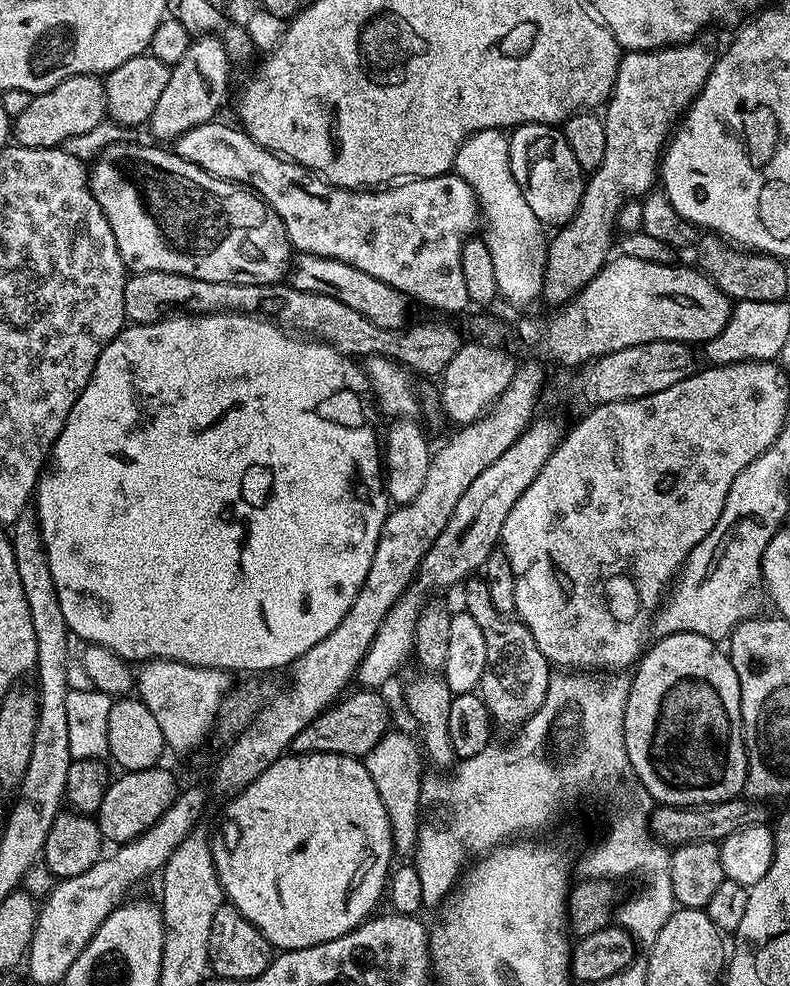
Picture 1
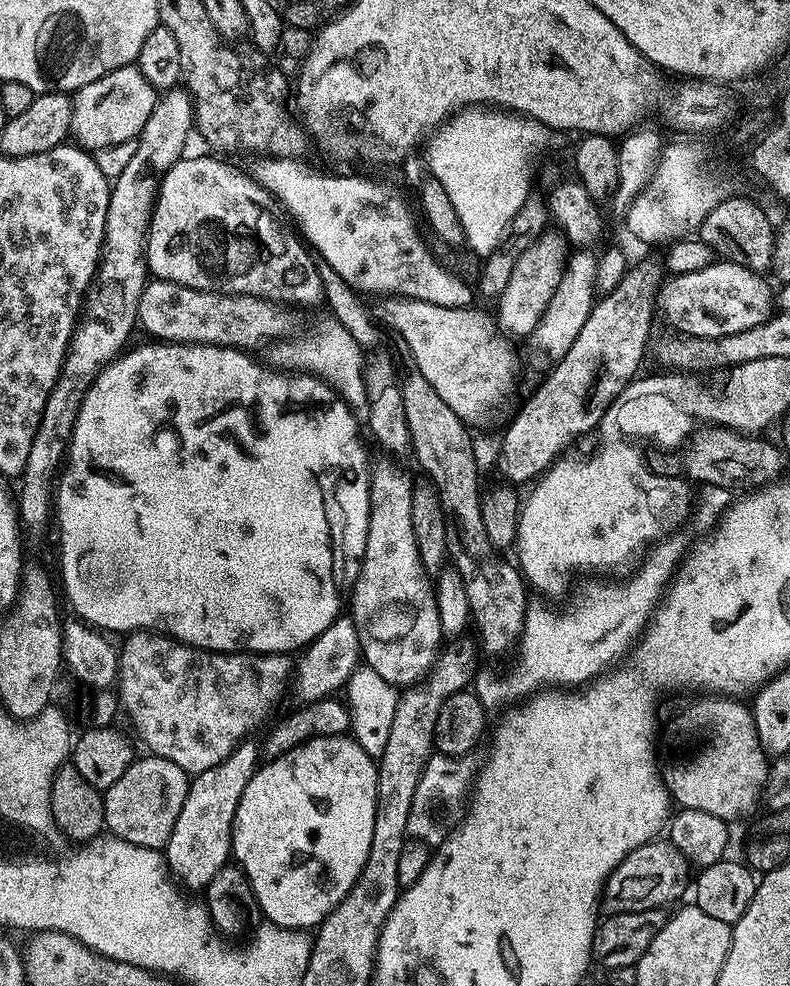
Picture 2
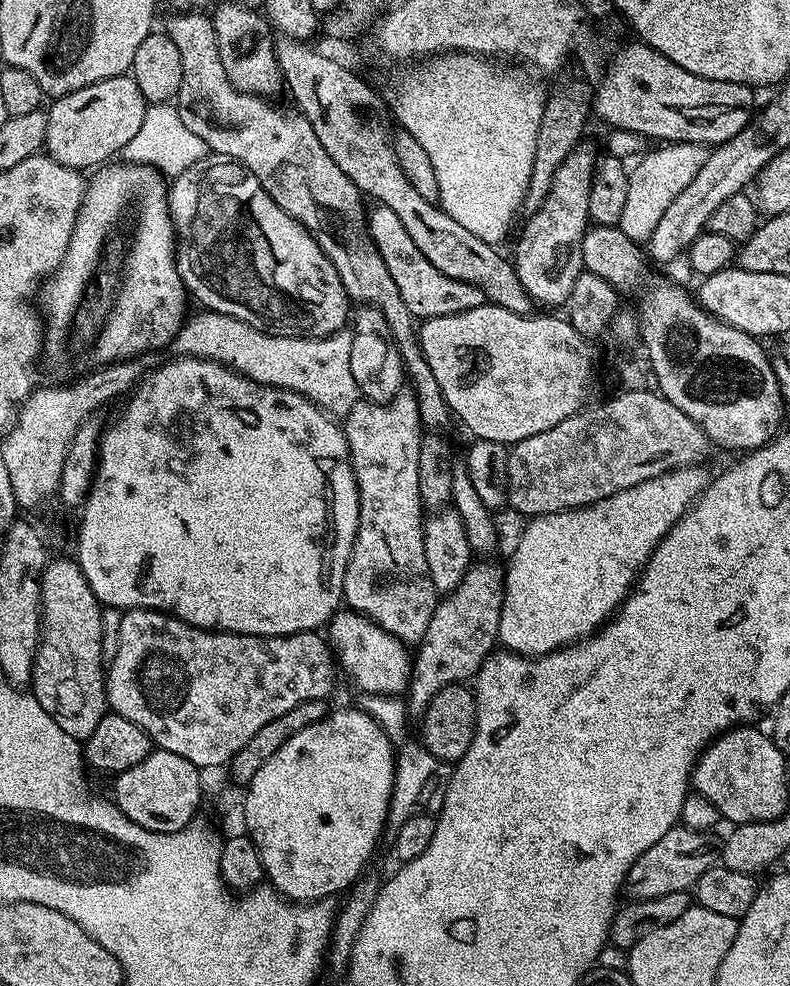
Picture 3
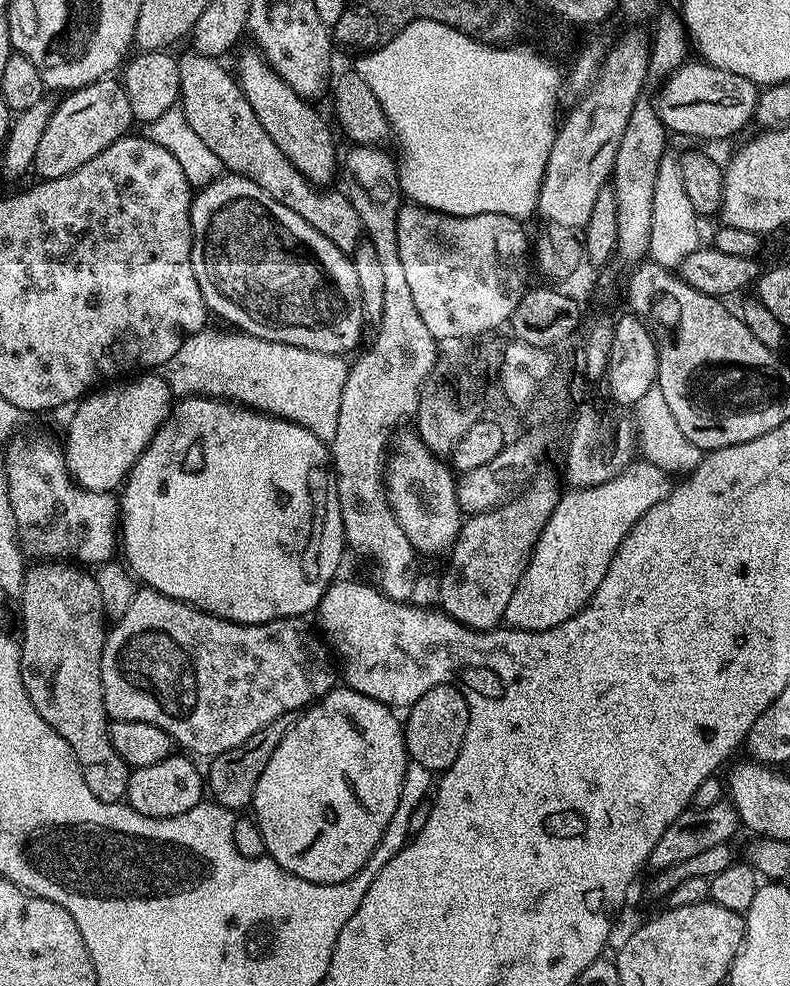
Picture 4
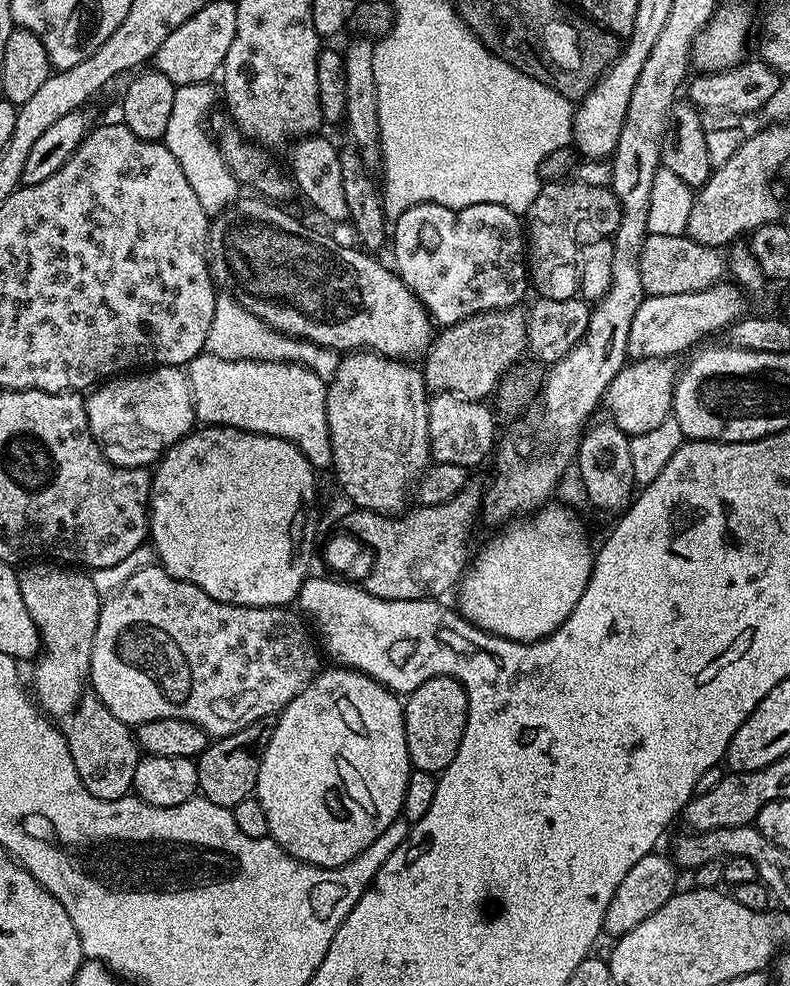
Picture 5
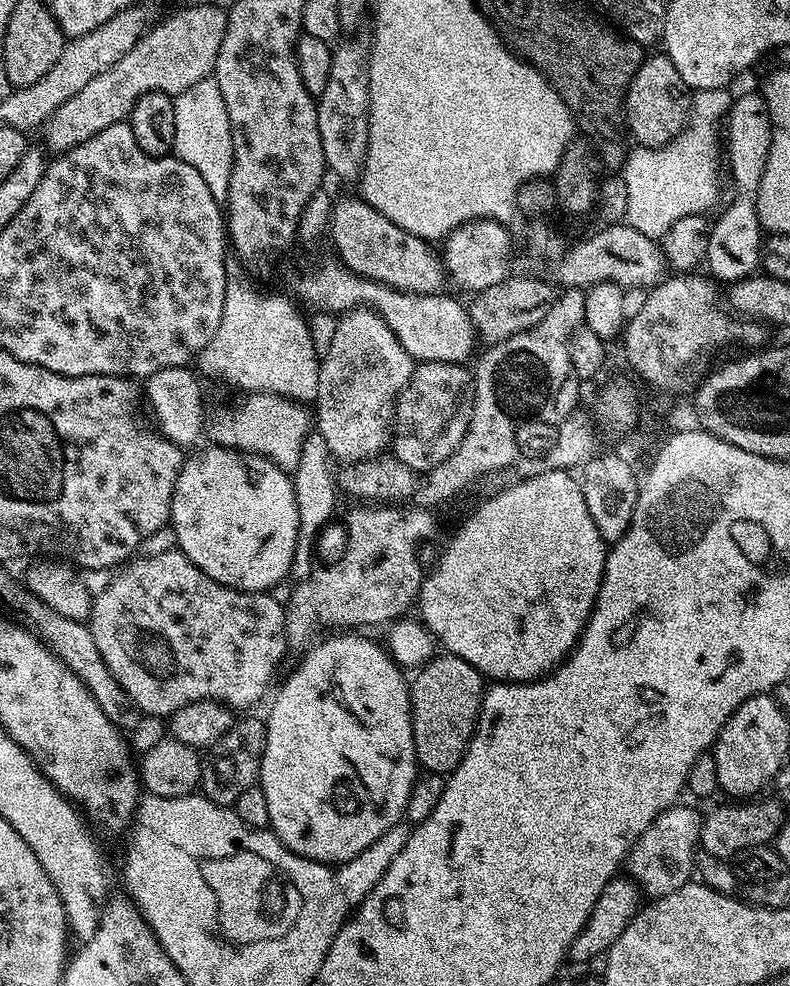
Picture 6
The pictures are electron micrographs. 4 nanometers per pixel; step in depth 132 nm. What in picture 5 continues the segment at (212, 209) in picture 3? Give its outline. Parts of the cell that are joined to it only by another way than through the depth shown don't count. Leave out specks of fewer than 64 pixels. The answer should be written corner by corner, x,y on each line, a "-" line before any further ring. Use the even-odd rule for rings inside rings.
256,194
241,195
234,203
228,205
219,216
211,221
208,229
208,273
212,276
212,283
221,293
230,294
233,299
241,304
250,314
256,315
262,322
270,327
284,332
288,336
309,340
311,343
320,344
322,347
335,348
337,350
371,350
379,352
382,356
390,356
405,362
411,361
411,356
423,357
431,347
434,339
434,321
428,311
422,306
420,299
400,281
399,275
391,267
376,261
375,255
361,250
359,247
347,248
304,224
299,224
288,212
280,209
279,203
267,198
261,198

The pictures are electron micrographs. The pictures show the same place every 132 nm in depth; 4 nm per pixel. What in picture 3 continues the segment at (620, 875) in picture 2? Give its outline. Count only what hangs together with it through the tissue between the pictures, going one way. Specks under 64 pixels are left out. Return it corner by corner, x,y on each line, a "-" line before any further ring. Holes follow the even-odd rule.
683,826
674,827
662,834
662,838
658,838
658,842
654,842
654,846
639,856
634,866
630,866
628,875
624,878
623,895
638,901
695,889
700,875
714,864
708,839
709,833
695,832

